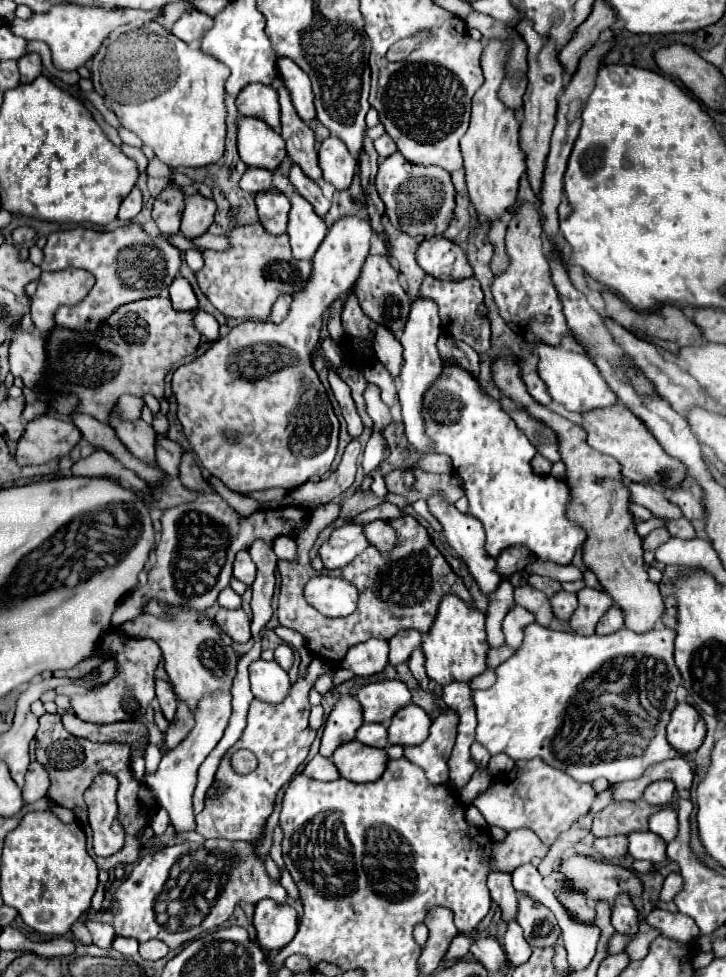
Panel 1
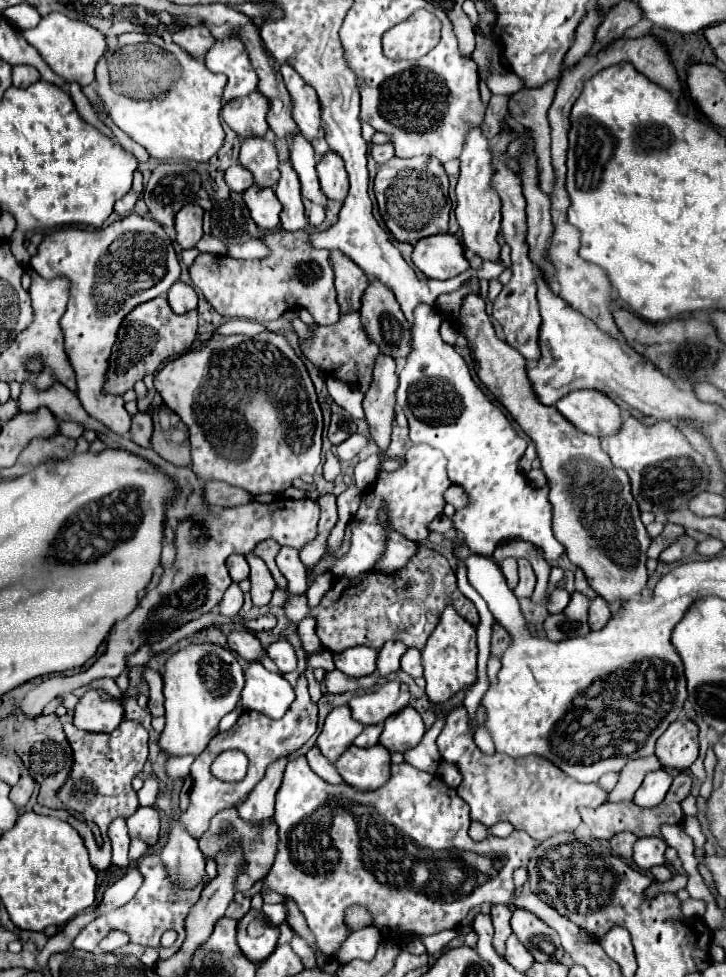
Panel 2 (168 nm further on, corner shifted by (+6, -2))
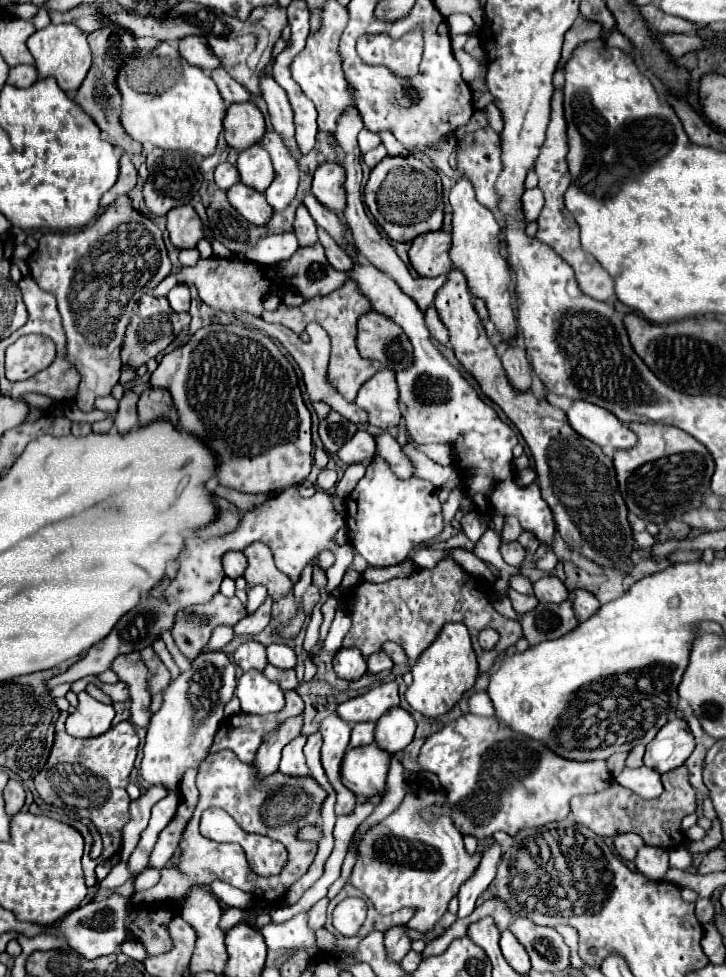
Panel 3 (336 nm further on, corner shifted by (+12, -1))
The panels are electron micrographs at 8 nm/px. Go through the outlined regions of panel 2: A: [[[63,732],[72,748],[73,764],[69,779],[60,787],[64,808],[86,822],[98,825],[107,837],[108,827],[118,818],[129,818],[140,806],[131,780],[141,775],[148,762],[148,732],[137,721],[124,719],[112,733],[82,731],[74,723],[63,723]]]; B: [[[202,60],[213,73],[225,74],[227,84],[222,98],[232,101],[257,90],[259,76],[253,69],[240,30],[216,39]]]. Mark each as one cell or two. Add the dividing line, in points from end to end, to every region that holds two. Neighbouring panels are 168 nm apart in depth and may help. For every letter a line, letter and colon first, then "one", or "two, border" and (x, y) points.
A: one
B: one

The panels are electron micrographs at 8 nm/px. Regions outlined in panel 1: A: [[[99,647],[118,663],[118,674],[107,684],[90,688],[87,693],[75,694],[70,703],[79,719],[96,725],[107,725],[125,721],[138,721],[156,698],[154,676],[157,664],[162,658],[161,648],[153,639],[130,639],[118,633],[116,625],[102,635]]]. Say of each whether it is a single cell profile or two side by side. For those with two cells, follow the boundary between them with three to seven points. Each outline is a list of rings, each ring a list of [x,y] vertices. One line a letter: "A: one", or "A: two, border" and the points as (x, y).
A: one

